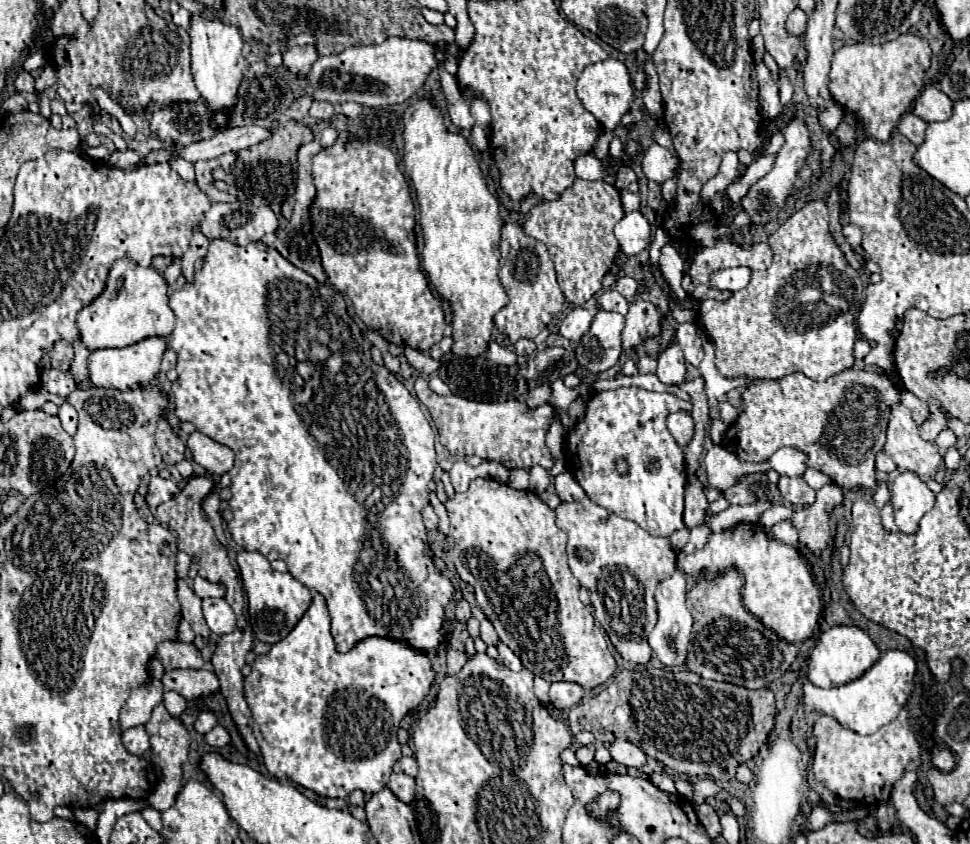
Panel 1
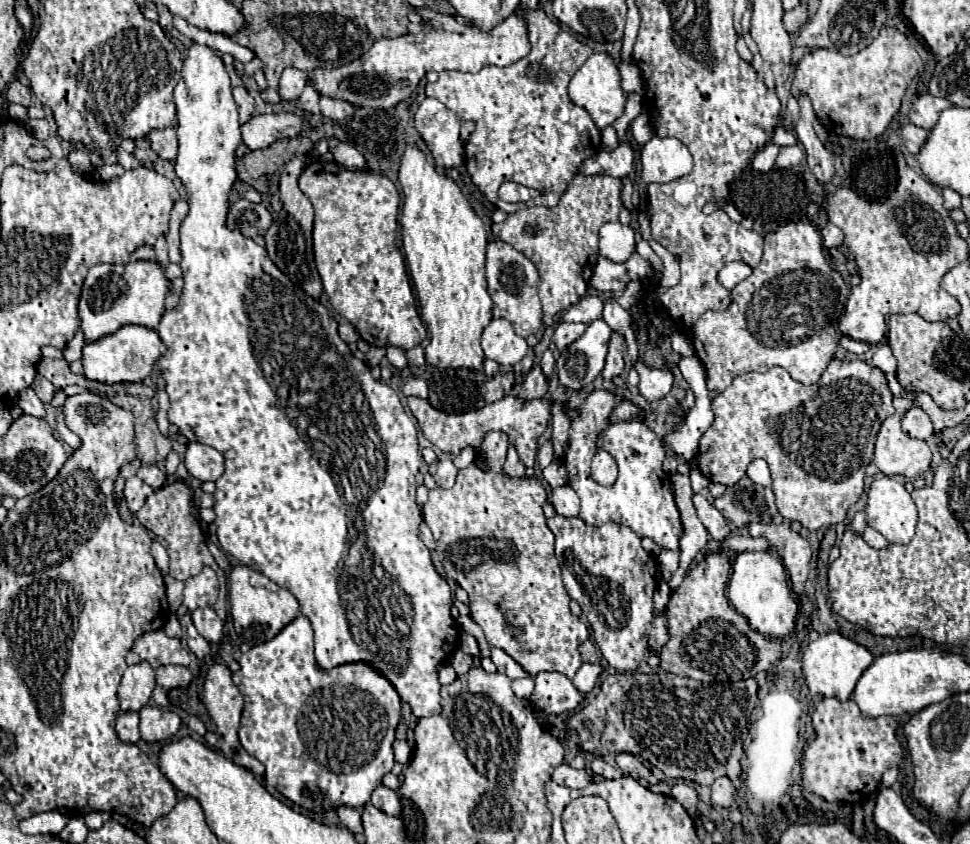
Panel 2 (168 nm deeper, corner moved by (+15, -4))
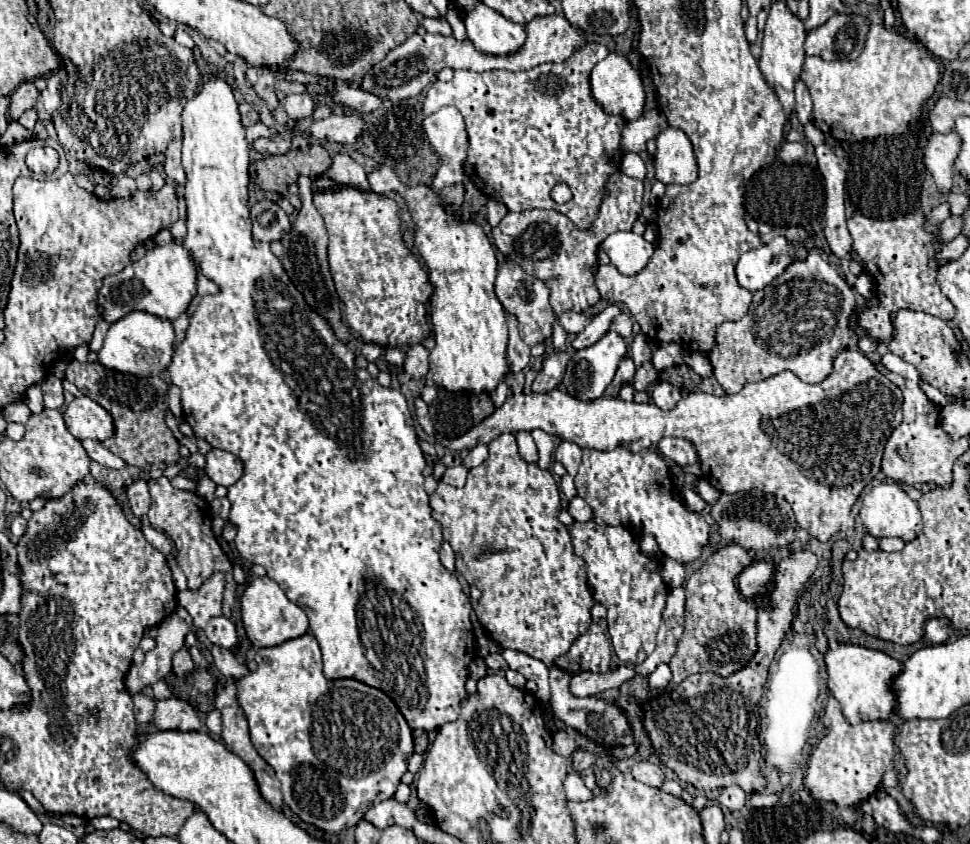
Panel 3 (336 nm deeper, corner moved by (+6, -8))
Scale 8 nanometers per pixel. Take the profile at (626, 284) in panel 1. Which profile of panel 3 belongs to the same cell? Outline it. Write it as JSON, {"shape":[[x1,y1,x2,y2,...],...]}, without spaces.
{"shape":[[620,312,620,314,612,320,610,330,614,330,614,332,620,334,620,336,632,336,632,318,630,318,630,314]]}

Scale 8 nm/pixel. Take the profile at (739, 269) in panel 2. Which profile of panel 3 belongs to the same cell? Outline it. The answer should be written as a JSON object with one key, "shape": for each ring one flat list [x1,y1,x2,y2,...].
{"shape":[[776,236,768,244,744,252,736,264,740,286,750,292,766,288,794,262,794,256,796,244,784,236]]}

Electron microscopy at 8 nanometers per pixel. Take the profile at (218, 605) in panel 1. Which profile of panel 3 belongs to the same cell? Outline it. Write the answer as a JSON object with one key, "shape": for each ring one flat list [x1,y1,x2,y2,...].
{"shape":[[218,616,218,618,212,618,206,626,206,638,216,644,216,646,222,646,222,648,234,648,238,644,238,634,236,634,236,626,224,618,224,616]]}

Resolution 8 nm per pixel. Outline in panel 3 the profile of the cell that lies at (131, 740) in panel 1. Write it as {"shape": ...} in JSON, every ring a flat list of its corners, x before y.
{"shape":[[134,694,132,696,132,702,134,702,134,716,136,716,136,722,140,724,148,724,154,716,154,698,146,696,146,694]]}

